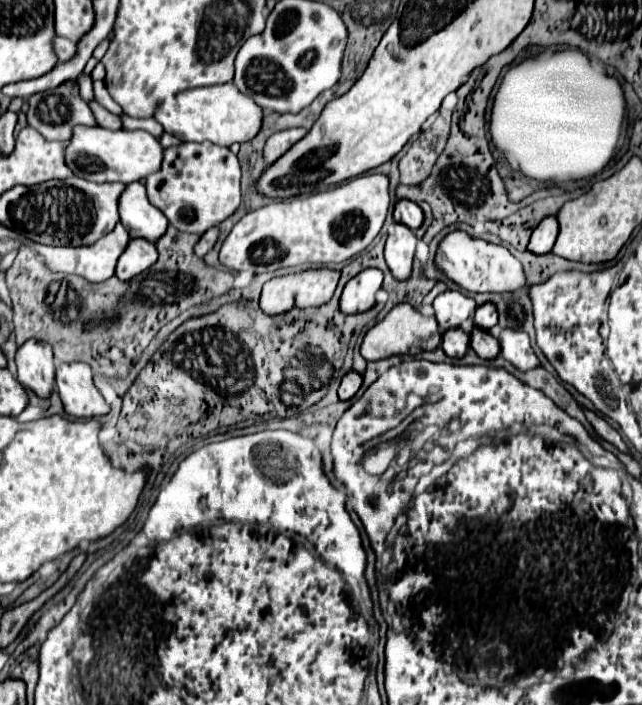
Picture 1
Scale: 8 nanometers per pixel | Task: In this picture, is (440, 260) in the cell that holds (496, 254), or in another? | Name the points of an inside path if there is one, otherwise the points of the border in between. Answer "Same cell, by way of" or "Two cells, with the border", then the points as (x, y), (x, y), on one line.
Same cell, by way of (480, 255), (462, 255), (455, 270)

